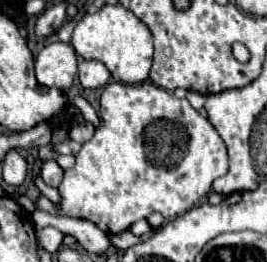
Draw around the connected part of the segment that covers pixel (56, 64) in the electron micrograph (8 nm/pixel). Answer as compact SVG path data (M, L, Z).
M48 43L36 55L36 79L40 85L70 89L76 77L76 51L68 43Z

